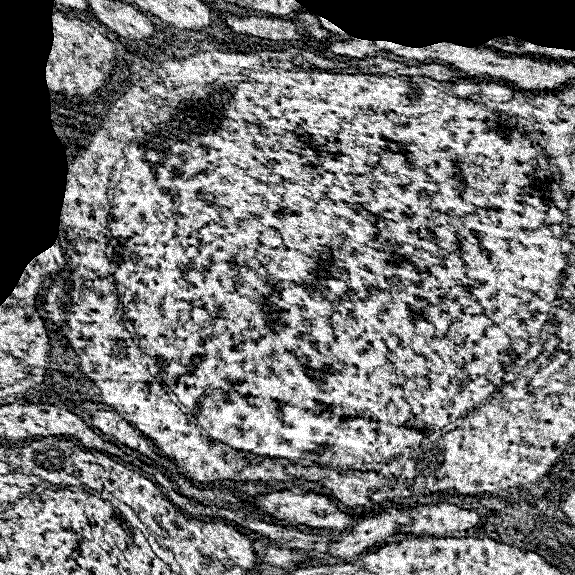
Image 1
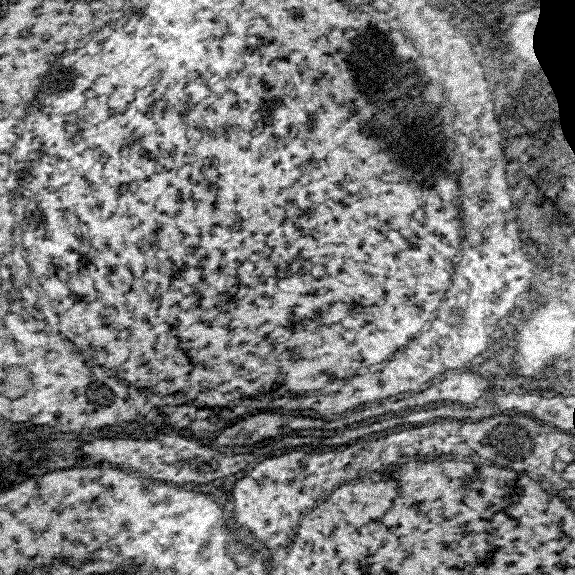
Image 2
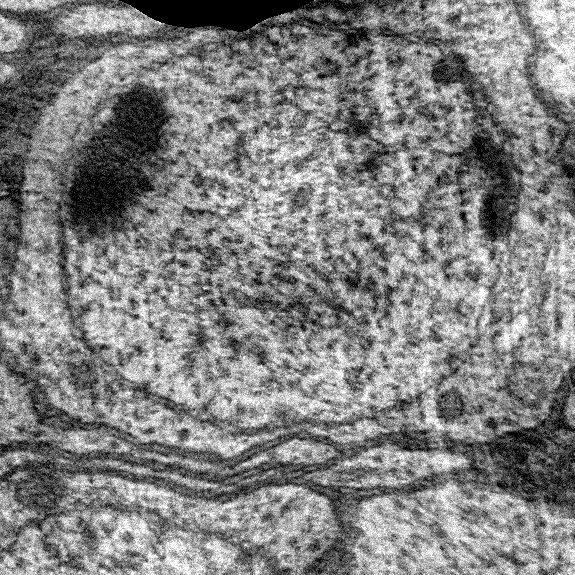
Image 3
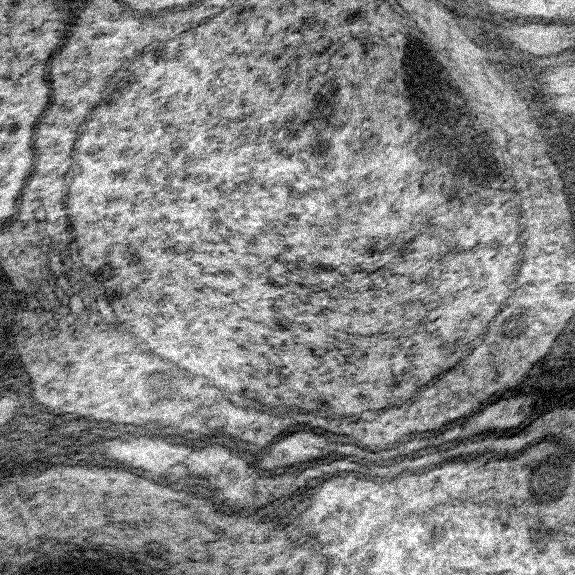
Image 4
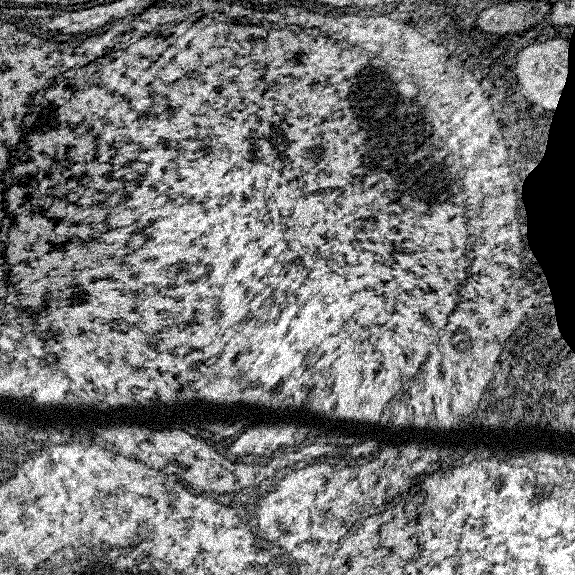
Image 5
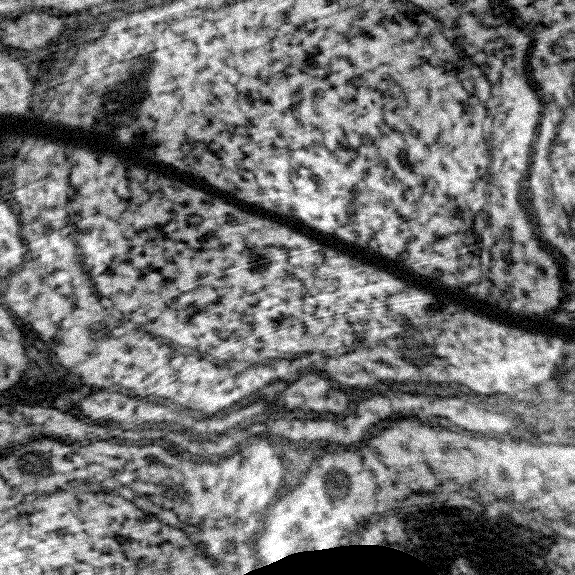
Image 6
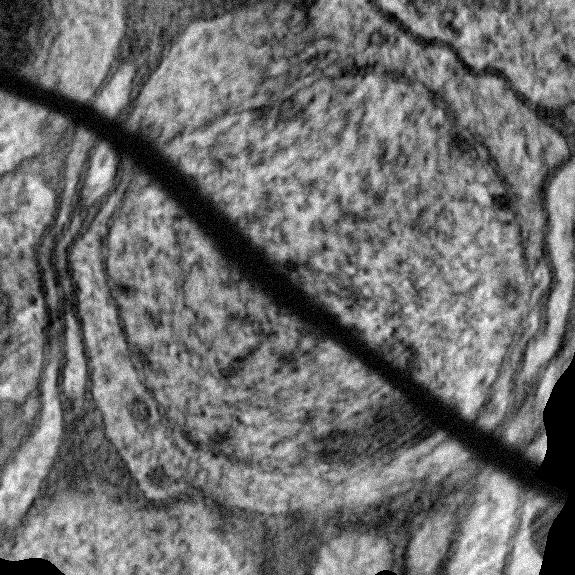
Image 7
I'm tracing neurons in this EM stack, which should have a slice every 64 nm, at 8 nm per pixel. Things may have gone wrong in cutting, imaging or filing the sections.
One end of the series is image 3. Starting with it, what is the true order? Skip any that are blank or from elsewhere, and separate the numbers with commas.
3, 2, 5, 4, 7, 1, 6

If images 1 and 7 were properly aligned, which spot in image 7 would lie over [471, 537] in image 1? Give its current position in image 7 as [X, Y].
[118, 52]

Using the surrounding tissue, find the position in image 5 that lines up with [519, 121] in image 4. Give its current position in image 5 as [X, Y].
[477, 119]

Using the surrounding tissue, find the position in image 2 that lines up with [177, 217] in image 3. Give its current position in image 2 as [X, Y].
[334, 168]

